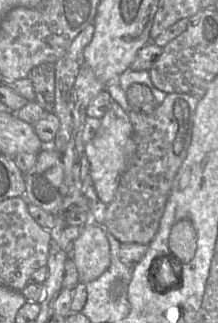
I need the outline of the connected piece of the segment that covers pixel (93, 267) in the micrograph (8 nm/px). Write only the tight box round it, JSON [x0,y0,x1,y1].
[71,223,111,284]

